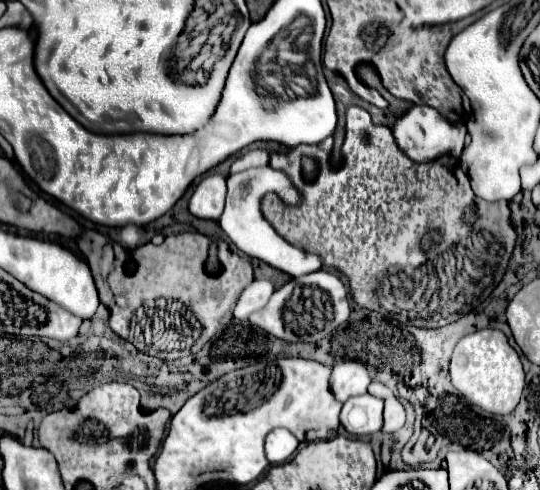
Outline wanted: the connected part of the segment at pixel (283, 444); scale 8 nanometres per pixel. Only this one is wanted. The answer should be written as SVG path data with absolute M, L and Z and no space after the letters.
M273 429L265 439L265 453L271 465L285 463L297 449L297 437L287 429Z

